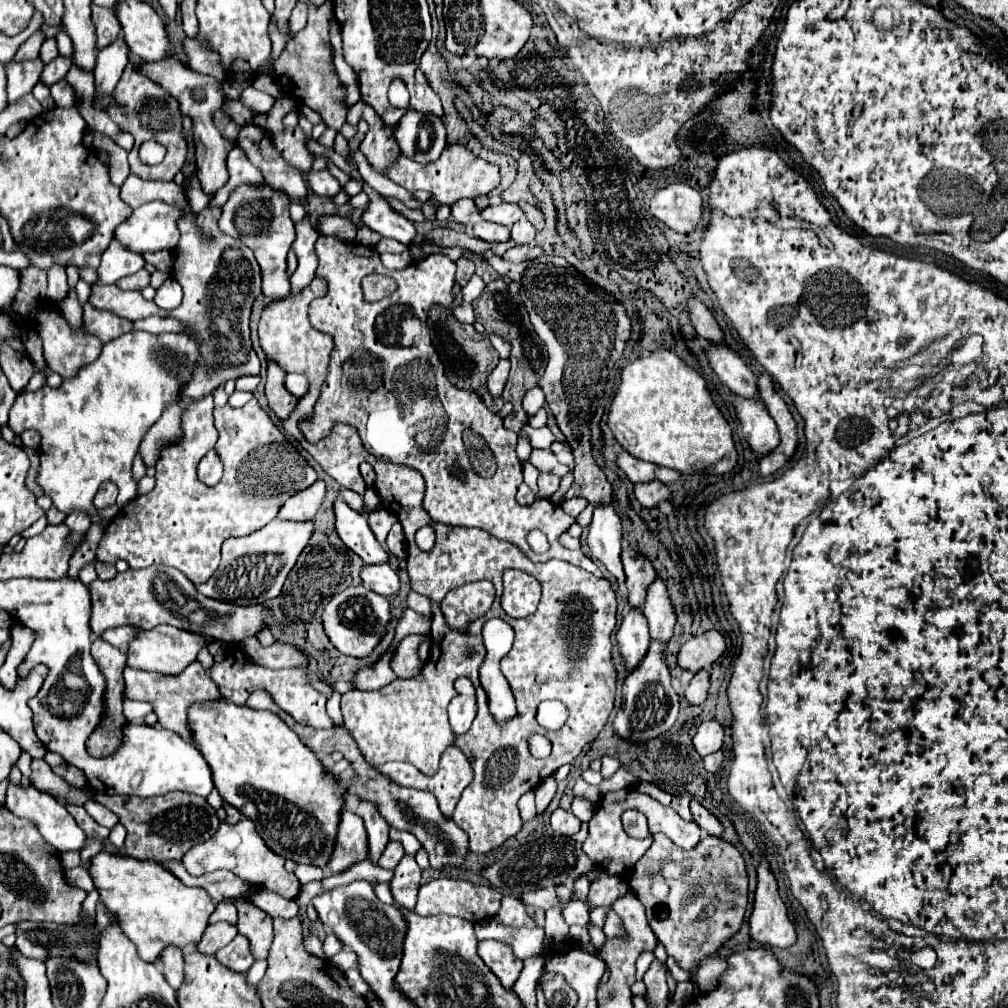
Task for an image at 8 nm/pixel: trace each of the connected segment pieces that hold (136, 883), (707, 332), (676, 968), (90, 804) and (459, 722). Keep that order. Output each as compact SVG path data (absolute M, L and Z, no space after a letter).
M98 853L88 865L88 871L110 915L114 915L120 927L124 927L146 963L156 963L166 947L184 949L186 945L198 945L208 927L208 919L216 909L216 903L204 889L186 887L178 877L154 861Z
M690 299L688 301L688 307L690 307L690 317L692 317L692 325L696 329L696 333L710 341L710 343L718 343L718 345L724 345L726 343L726 335L724 331L720 329L718 321L714 319L714 315L706 309L704 303L700 303L698 299Z
M668 957L668 959L666 959L666 965L668 965L670 975L672 975L678 983L680 983L680 981L690 981L690 973L688 973L686 969L682 969L682 967L676 963L674 957Z
M86 801L84 803L84 809L102 825L102 827L108 827L108 829L112 829L120 819L118 819L118 815L116 813L112 813L108 807L104 807L104 805L100 805L100 803L94 803L94 801Z
M458 677L454 689L456 695L448 705L449 723L455 735L462 735L476 717L476 695L474 685L466 677Z

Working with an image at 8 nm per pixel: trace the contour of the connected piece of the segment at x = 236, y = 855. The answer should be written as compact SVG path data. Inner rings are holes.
M240 819L240 823L236 823L236 825L222 823L214 835L214 847L210 847L208 843L200 843L186 851L186 855L182 857L182 863L190 875L204 875L208 871L228 869L228 871L236 873L238 877L246 879L248 883L252 883L254 887L276 891L284 899L296 899L301 888L301 883L296 879L296 875L288 873L282 867L282 857L266 847L266 843L256 833L254 823L250 823L250 819Z

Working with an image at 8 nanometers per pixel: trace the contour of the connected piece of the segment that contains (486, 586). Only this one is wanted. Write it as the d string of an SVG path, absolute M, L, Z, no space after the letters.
M486 580L452 589L442 601L442 611L450 627L462 631L478 615L484 615L495 599L495 589Z

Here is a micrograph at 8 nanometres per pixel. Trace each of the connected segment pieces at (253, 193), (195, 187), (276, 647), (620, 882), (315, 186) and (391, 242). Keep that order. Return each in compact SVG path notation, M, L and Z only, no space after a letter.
M244 183L230 193L226 205L222 207L222 217L218 221L224 233L240 239L246 247L252 249L262 271L262 295L266 295L268 299L282 299L290 293L290 275L286 273L286 255L294 241L290 203L292 199L284 191L274 189L268 183L260 187Z
M198 179L188 181L188 197L190 197L190 207L192 207L194 213L202 211L202 209L208 205L208 201L212 199L212 195L206 195L206 193L200 191L200 189L202 189L202 187L200 187Z
M250 637L242 643L242 649L246 651L246 655L250 655L250 659L254 659L254 663L262 663L264 667L282 669L298 667L302 663L304 667L308 667L308 659L296 647L286 643L272 643L270 647L264 647L256 637Z
M600 869L596 881L590 883L588 901L596 907L610 907L612 901L618 899L618 895L622 895L626 891L628 891L628 883L620 875L612 875L612 873Z
M322 169L322 171L310 171L306 177L308 177L310 189L312 189L316 195L334 197L334 195L340 191L338 179L336 179L328 169Z
M383 237L380 239L380 243L376 245L376 251L378 251L378 253L402 253L404 249L406 249L404 243L400 243L400 241L391 238Z

